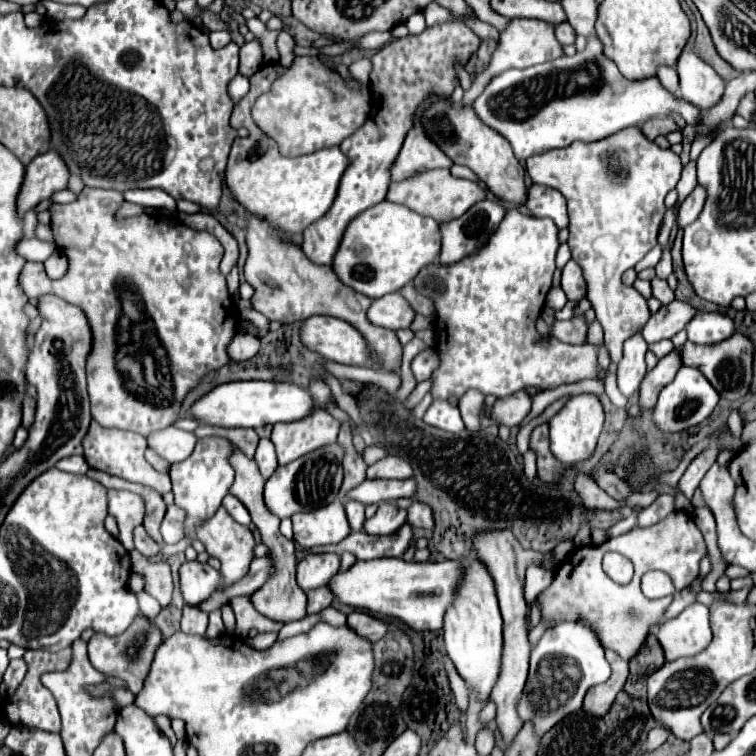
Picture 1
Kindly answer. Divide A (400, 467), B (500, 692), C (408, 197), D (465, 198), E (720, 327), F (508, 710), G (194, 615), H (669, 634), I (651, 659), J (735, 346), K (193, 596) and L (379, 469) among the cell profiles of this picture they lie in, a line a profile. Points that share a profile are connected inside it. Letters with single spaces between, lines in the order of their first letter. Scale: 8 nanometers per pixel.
A L
B F
C D
E
G
H
I
J
K

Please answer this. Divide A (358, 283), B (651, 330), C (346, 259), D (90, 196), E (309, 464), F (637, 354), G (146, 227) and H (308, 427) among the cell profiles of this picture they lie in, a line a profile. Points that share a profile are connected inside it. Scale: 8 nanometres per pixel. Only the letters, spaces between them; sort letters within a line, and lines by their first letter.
A C
B
D G
E
F
H

